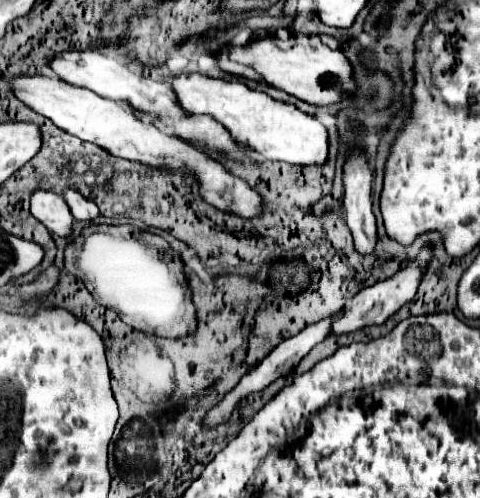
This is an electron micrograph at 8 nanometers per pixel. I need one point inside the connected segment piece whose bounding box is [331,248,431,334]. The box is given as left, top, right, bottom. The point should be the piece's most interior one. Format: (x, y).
(373, 305)

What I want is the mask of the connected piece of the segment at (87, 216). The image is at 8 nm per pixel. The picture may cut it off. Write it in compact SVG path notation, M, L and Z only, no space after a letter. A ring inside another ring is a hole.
M67 188L63 192L63 198L65 198L65 202L67 202L67 206L69 206L71 214L73 214L73 218L83 220L83 222L91 222L91 220L95 220L99 216L97 204L93 204L89 198L83 198L77 190Z

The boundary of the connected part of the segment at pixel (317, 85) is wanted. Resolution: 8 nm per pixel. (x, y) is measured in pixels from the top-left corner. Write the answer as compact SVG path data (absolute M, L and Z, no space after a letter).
M271 34L265 38L251 38L245 44L231 46L227 48L227 54L231 60L259 72L259 76L267 84L315 106L335 104L341 100L343 92L349 94L355 90L355 82L351 76L353 70L349 60L343 56L341 50L331 50L329 46L325 46L319 40L319 36L295 34L287 40L281 40L279 36Z

